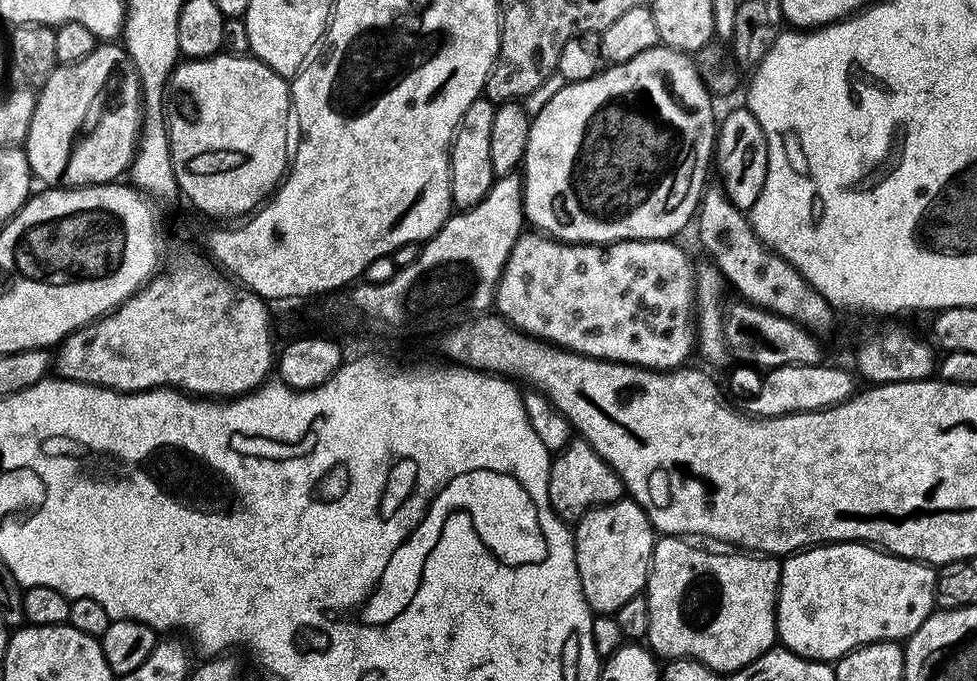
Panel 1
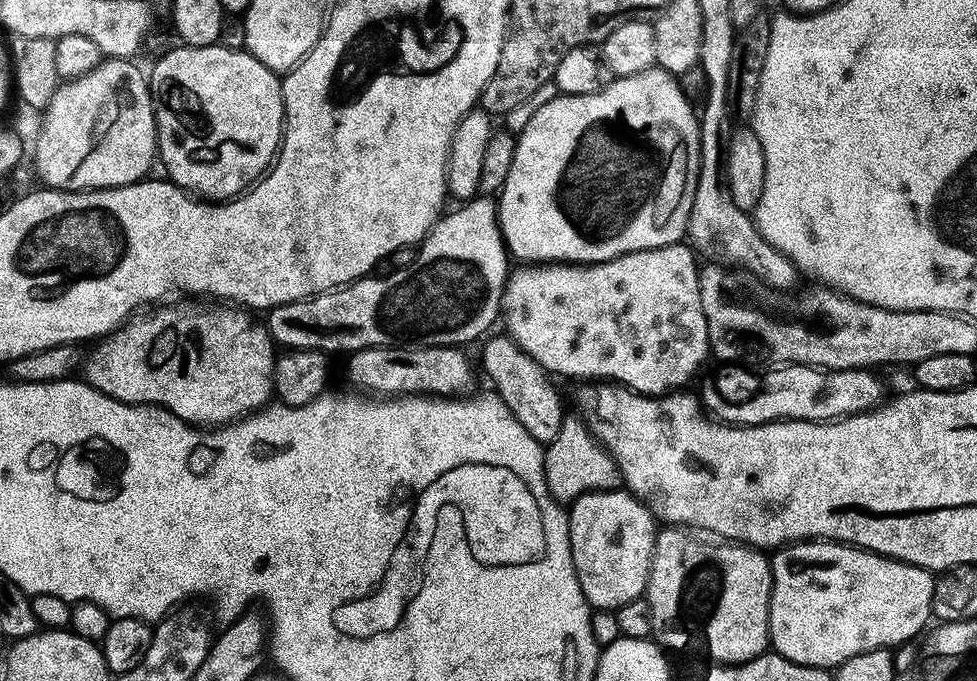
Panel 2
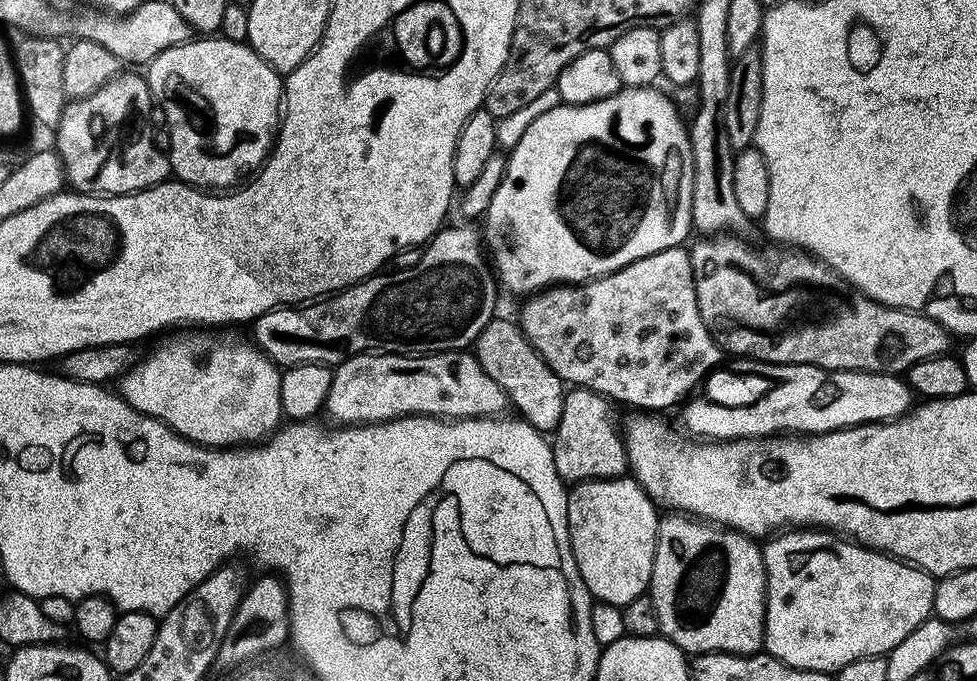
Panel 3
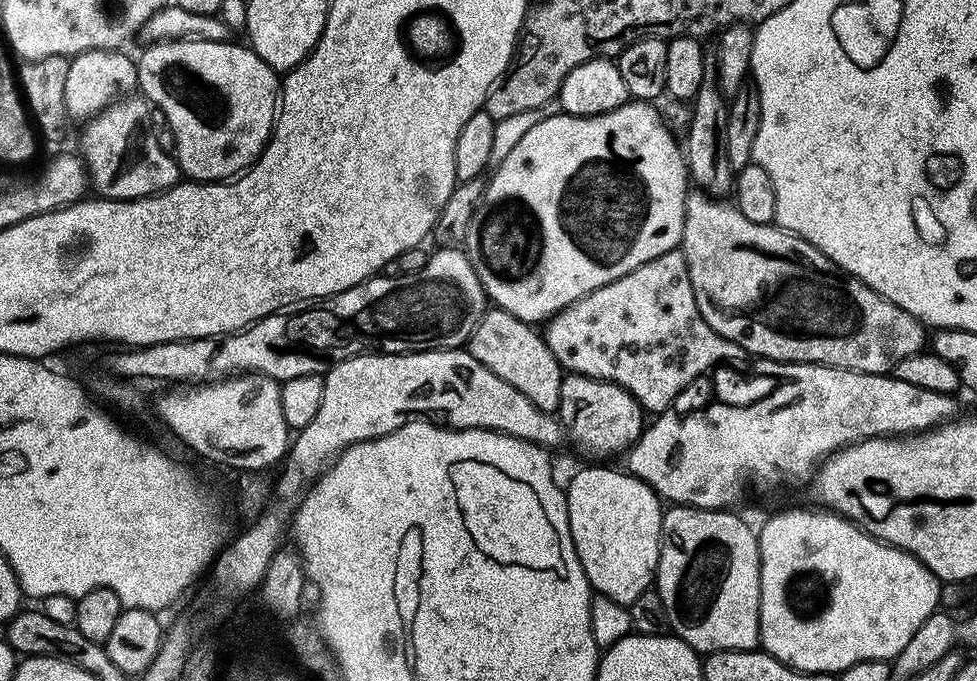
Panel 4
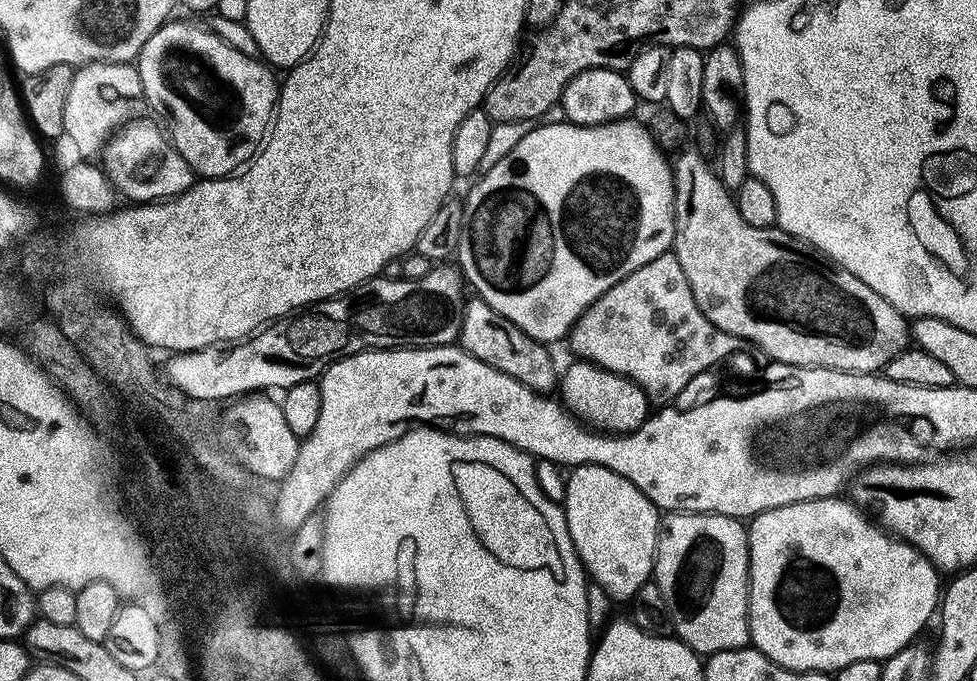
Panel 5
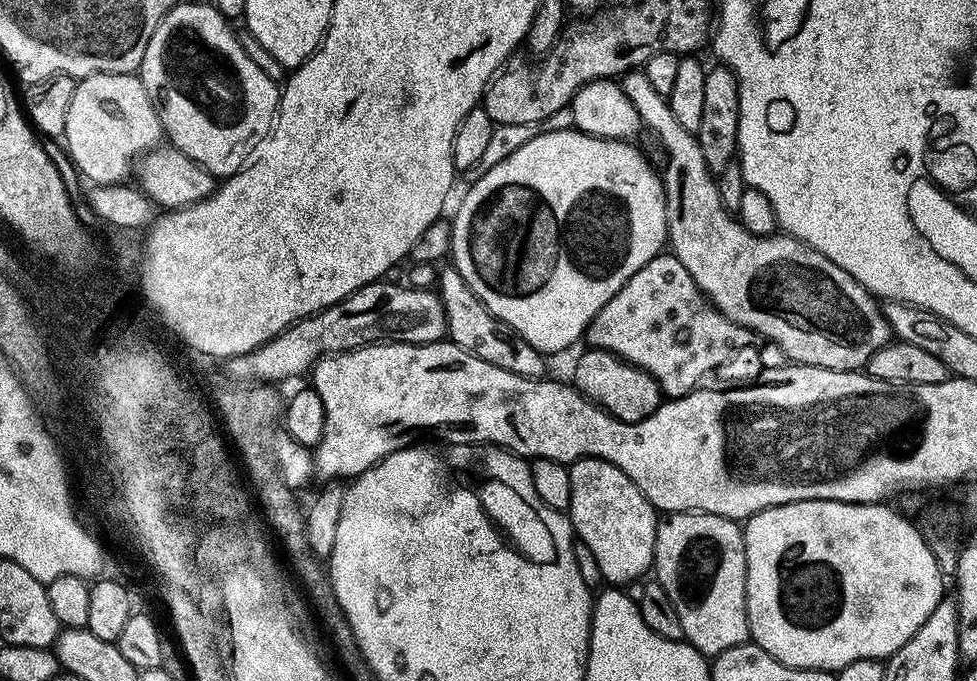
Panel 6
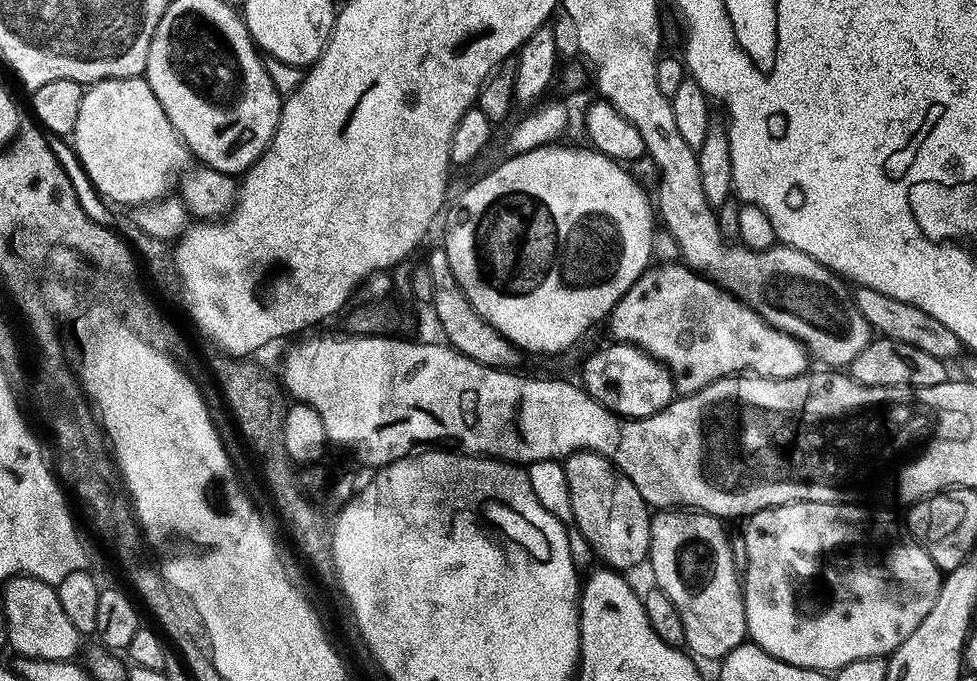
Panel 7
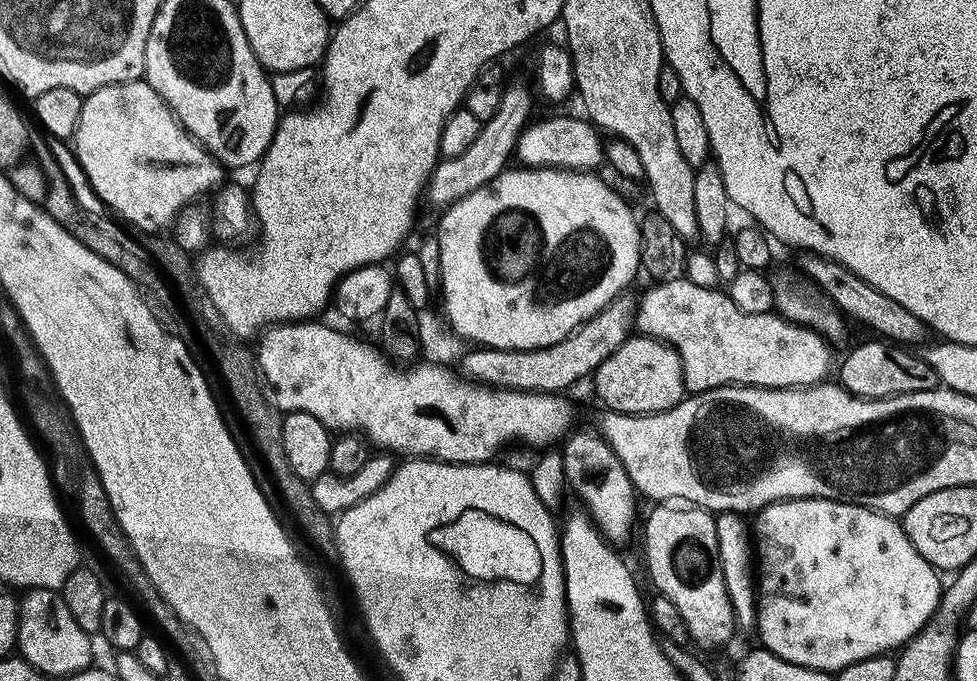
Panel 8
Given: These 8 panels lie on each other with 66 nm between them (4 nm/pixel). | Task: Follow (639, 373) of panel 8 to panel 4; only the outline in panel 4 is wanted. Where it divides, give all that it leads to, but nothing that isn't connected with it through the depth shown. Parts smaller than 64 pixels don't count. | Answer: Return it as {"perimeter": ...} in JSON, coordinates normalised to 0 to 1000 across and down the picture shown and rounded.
{"perimeter":[[[591,546],[576,554],[571,611],[573,611],[573,623],[577,627],[582,649],[590,656],[590,664],[594,670],[626,670],[629,664],[636,662],[635,665],[638,665],[644,653],[654,646],[655,636],[661,627],[659,601],[655,598],[655,592],[640,570],[623,558],[604,555]]]}

